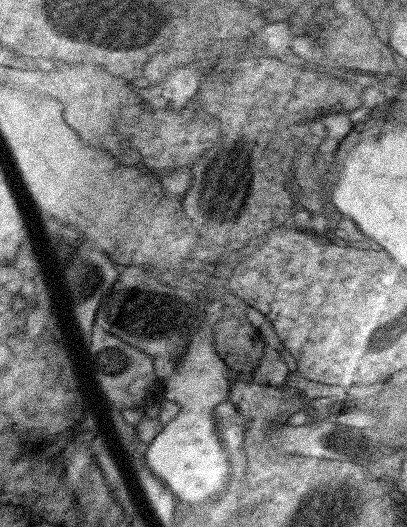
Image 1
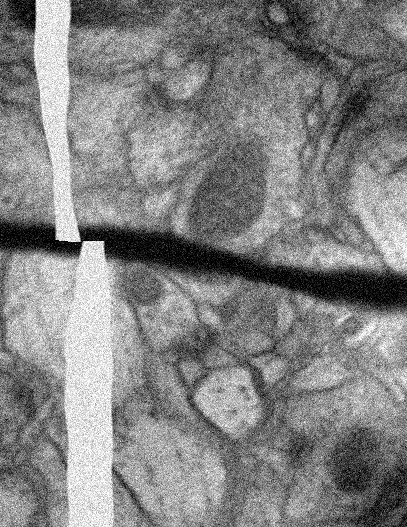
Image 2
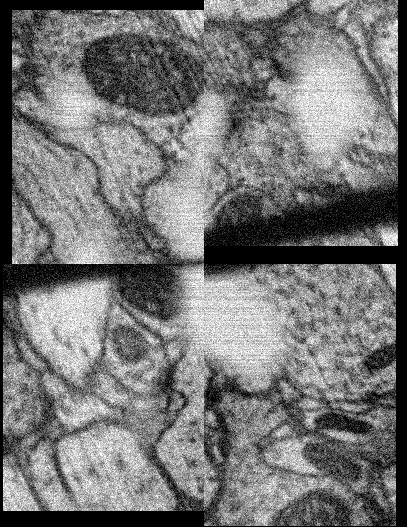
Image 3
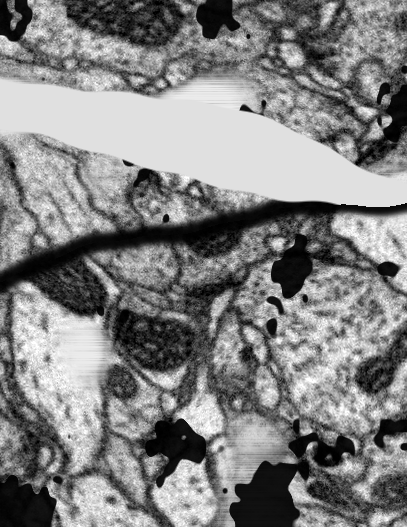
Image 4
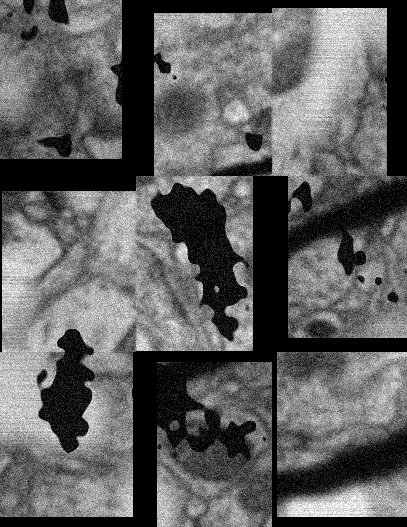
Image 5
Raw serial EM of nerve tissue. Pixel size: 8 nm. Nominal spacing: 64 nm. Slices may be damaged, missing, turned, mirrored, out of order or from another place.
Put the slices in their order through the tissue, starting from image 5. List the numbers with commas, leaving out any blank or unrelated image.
5, 2, 4, 1, 3

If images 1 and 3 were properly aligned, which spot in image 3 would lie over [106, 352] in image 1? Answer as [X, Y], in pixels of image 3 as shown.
[123, 331]

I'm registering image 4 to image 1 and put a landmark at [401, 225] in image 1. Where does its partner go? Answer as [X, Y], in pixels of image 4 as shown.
[394, 244]

